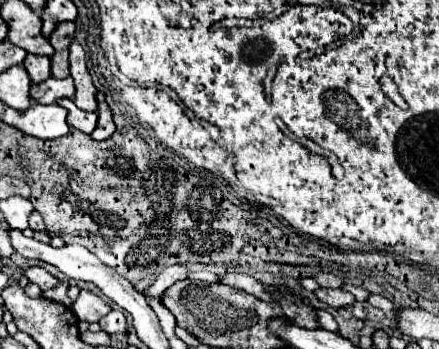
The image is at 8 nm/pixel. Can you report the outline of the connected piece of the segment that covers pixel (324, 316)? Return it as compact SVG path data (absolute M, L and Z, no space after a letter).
M316 309L316 315L318 315L318 321L320 321L320 325L322 325L324 329L338 333L338 323L336 323L336 319L334 319L334 317L332 317L328 311Z

